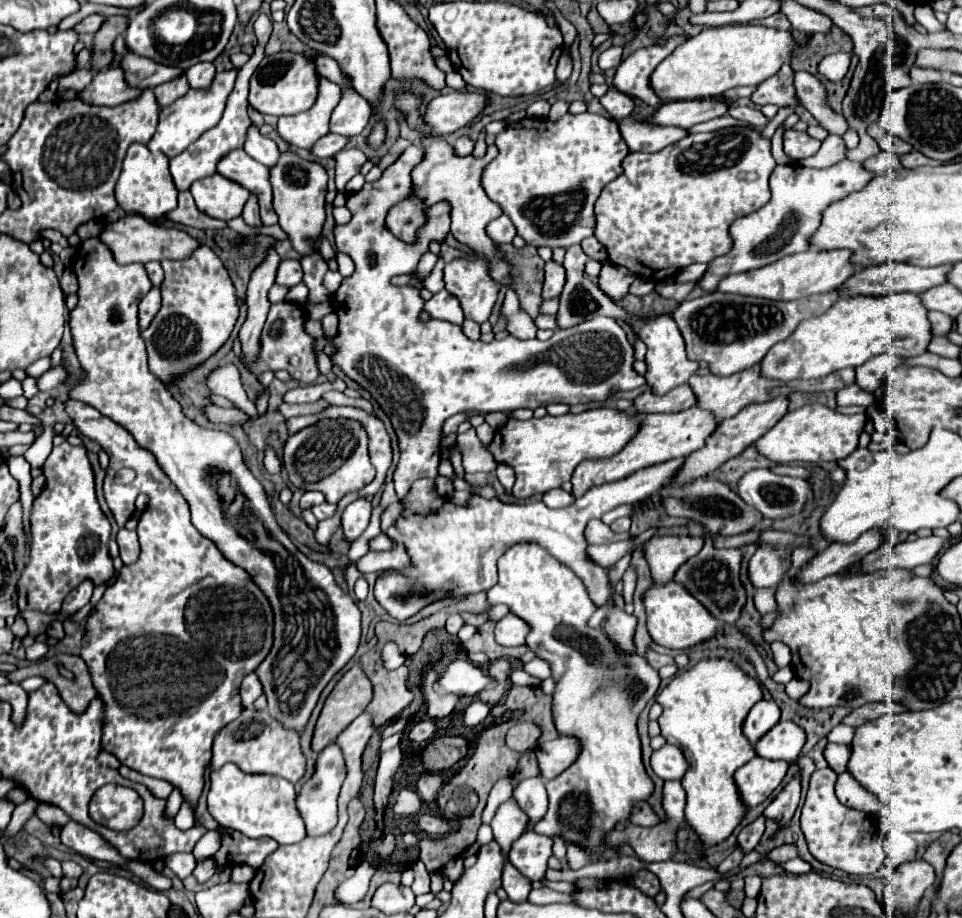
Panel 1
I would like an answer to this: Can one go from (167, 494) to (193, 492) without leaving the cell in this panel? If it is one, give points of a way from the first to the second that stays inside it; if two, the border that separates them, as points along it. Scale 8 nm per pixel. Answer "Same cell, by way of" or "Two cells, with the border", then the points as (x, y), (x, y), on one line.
Two cells, with the border (154, 457), (159, 467), (161, 467), (165, 475), (171, 480), (171, 483), (175, 485), (177, 491), (181, 493), (189, 504), (191, 523), (199, 532)

